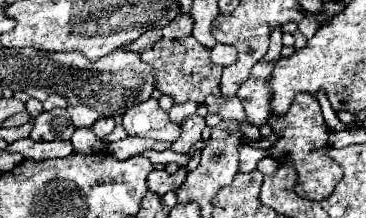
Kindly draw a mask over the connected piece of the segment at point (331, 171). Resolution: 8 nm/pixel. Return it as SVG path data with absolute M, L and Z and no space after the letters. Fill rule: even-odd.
M298 93L294 97L290 109L284 115L270 117L268 125L278 135L278 141L266 151L266 155L276 159L280 165L288 163L288 161L293 162L294 169L298 173L298 183L296 183L294 191L300 197L310 199L310 201L322 201L322 199L330 197L336 183L342 179L342 169L327 154L326 149L330 147L328 145L330 129L328 129L326 121L324 121L324 117L322 117L318 99L314 95L310 95L310 93Z

